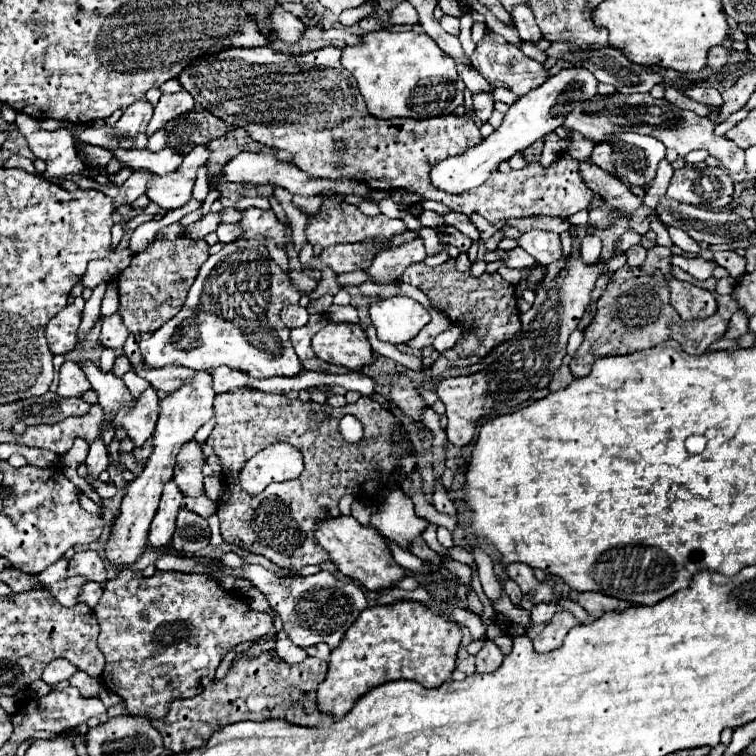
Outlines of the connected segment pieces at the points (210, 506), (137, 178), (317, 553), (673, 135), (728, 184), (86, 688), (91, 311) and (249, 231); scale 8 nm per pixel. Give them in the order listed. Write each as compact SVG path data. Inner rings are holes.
M185 497L183 499L183 503L181 503L181 509L187 509L187 511L193 511L193 513L197 513L197 515L201 515L201 517L209 517L209 515L213 515L215 513L215 503L211 503L211 501L207 501L207 499L191 499L191 497Z
M137 169L131 173L131 177L119 187L119 195L113 199L113 205L123 205L123 203L133 203L139 195L145 193L147 181L151 181L153 173L147 169Z
M235 389L229 393L221 393L215 397L215 405L213 405L213 417L217 421L215 429L211 431L207 443L213 447L215 455L221 459L221 467L223 467L223 479L225 479L225 493L219 499L219 507L217 507L217 517L221 521L221 535L225 539L225 543L233 543L233 545L243 545L247 547L251 553L255 555L263 555L269 561L277 563L279 567L285 567L289 571L299 571L305 565L319 565L323 561L329 561L327 551L315 541L315 525L319 521L325 521L327 517L339 517L339 499L343 495L353 495L353 497L365 497L365 499L381 499L381 495L385 495L387 491L393 489L401 489L399 483L399 463L403 457L407 457L411 453L411 439L409 433L405 431L405 427L397 421L397 417L381 407L377 401L369 399L369 397L361 397L357 403L347 403L343 407L331 407L327 403L319 405L315 401L307 401L303 403L301 399L289 399L287 395L279 395L279 393L265 393L265 391L257 391L257 389ZM311 411L327 411L329 413L329 421L327 423L315 423L309 419ZM343 415L355 415L361 423L363 423L363 439L359 443L347 443L343 441L337 425L339 419ZM399 431L401 439L393 441L393 435ZM271 443L289 443L295 449L299 449L305 457L305 469L303 473L287 483L275 483L269 485L263 493L259 495L247 495L245 491L241 491L239 481L237 481L237 473L243 467L243 463L249 459L249 451L261 451L265 447L269 447Z
M621 93L597 95L597 111L595 113L571 111L563 119L563 127L579 131L585 139L591 139L597 143L605 141L607 133L635 131L635 133L651 135L651 137L663 141L667 147L667 153L669 153L669 163L683 159L687 153L691 153L695 149L707 149L709 155L717 157L731 175L739 175L743 171L743 149L737 147L727 137L717 137L713 133L713 123L707 117L699 117L693 111L679 109L665 99L653 99L649 93L643 93L643 95L621 95Z
M683 167L673 173L667 199L707 209L721 209L733 199L733 181L721 167Z
M77 671L75 675L71 675L69 677L69 685L77 687L83 697L95 697L95 695L99 695L105 689L101 679L93 679L87 673L83 673L83 671Z
M103 281L103 283L99 283L97 287L93 287L93 293L91 293L91 297L87 299L87 303L85 303L85 311L83 311L83 321L81 321L81 327L79 327L79 331L77 331L77 337L79 339L83 339L83 335L93 327L93 323L99 319L99 307L101 307L101 299L103 299L103 293L105 293L105 289L107 289L107 281Z
M257 207L243 209L243 211L241 211L241 221L237 221L237 225L243 229L243 235L241 235L239 239L235 239L233 243L237 243L237 241L249 241L249 243L261 243L261 245L267 245L269 241L275 241L281 249L287 249L287 247L285 247L285 241L293 237L293 229L291 229L291 225L281 223L281 221L275 217L273 209L267 209L267 211L265 211L265 209L257 209Z

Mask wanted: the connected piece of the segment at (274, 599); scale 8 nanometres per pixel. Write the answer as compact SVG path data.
M193 555L193 557L205 559L207 567L211 569L211 577L215 577L215 579L235 575L235 577L245 577L245 579L253 581L255 587L259 587L259 591L267 597L267 601L273 605L273 609L281 617L283 631L289 635L289 639L297 647L303 647L303 649L317 645L321 641L327 643L331 649L335 649L341 643L345 631L355 623L355 619L367 607L367 599L363 595L363 589L355 581L351 581L349 577L343 579L343 577L331 575L327 571L321 571L311 577L299 577L299 575L297 577L277 577L275 573L263 569L261 565L245 563L237 569L233 569L233 567L219 563L211 555L207 555L207 557Z

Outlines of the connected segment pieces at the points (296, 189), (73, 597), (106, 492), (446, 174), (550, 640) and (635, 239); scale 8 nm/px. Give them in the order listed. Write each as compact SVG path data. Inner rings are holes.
M239 153L237 157L233 157L227 167L225 167L225 177L229 181L245 181L245 183L271 183L277 187L283 187L295 195L319 195L321 191L335 191L341 195L367 195L369 193L369 185L363 185L363 181L359 179L311 179L307 177L307 173L303 173L303 169L299 169L293 163L279 163L275 159L275 155L261 155L261 153Z
M67 577L61 579L53 585L49 585L49 591L55 595L55 599L65 605L65 607L73 607L75 601L79 601L79 589L85 585L83 577Z
M93 479L91 481L91 485L93 485L93 489L99 493L99 497L101 499L107 499L107 497L113 497L115 495L115 485L109 485L109 483L103 483L101 479Z
M585 67L561 69L557 75L549 77L543 85L519 97L505 113L505 119L499 125L499 129L495 129L487 139L483 139L481 145L469 149L459 157L451 157L437 163L431 169L431 183L447 193L463 193L473 187L479 187L489 177L489 173L497 169L501 161L507 161L519 151L525 151L531 143L541 139L545 133L555 131L561 125L561 117L565 117L575 107L575 103L597 95L597 85L599 81Z
M559 611L553 615L553 619L543 627L543 631L533 639L533 647L539 653L549 653L551 649L557 649L567 635L571 627L579 625L579 621L569 611Z
M633 229L625 231L625 233L621 235L619 243L617 243L617 255L625 253L625 251L627 251L631 245L637 245L637 243L641 243L641 239L643 239L643 235L639 235L637 231L633 231Z

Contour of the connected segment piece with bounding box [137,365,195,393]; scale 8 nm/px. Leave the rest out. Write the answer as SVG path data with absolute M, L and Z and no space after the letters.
M169 365L169 367L163 367L163 369L143 367L143 369L137 371L137 375L147 379L157 391L171 393L171 389L179 389L179 385L183 385L183 381L189 381L191 377L195 377L195 371Z

